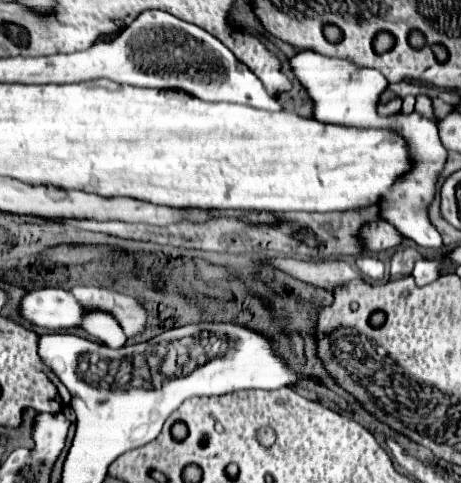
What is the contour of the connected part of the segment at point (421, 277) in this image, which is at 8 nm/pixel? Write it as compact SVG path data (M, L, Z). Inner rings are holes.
M422 259L416 263L414 267L414 279L416 279L416 285L426 285L426 283L432 283L438 279L438 269L440 269L440 263L438 261L428 261L428 259Z

